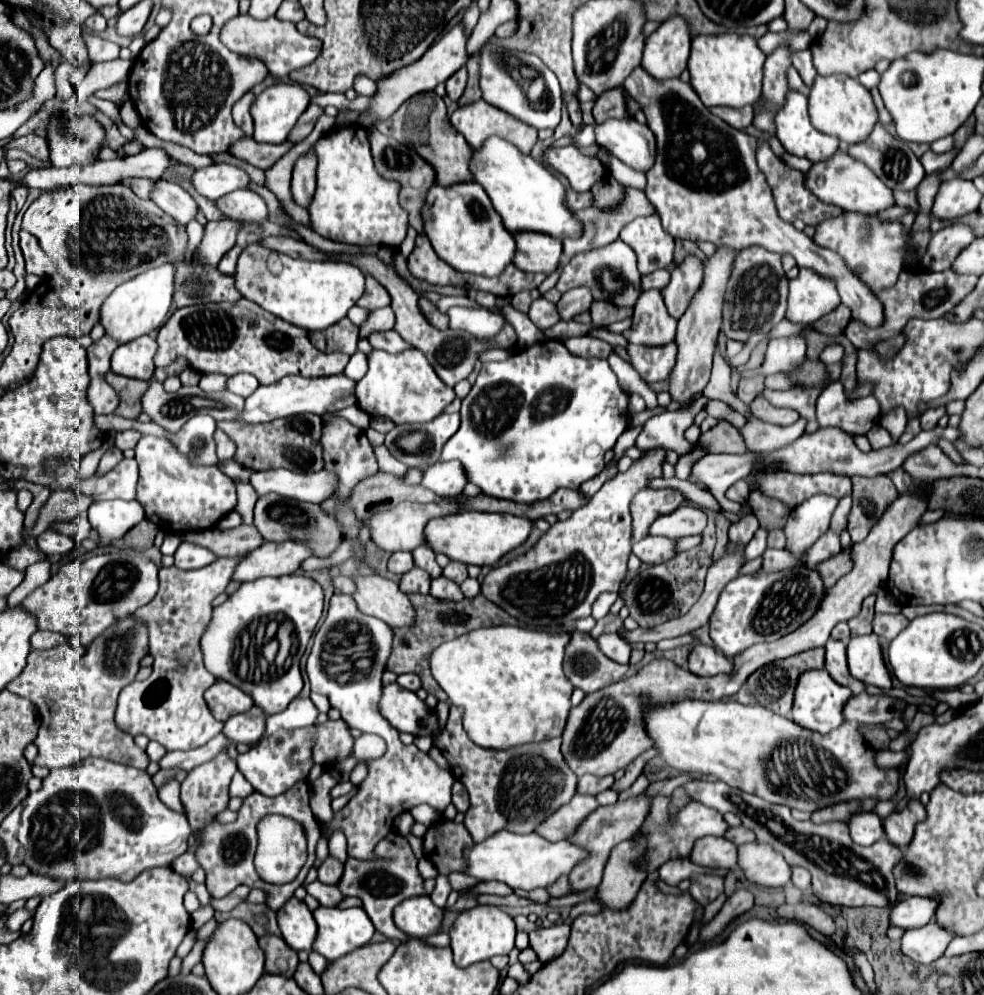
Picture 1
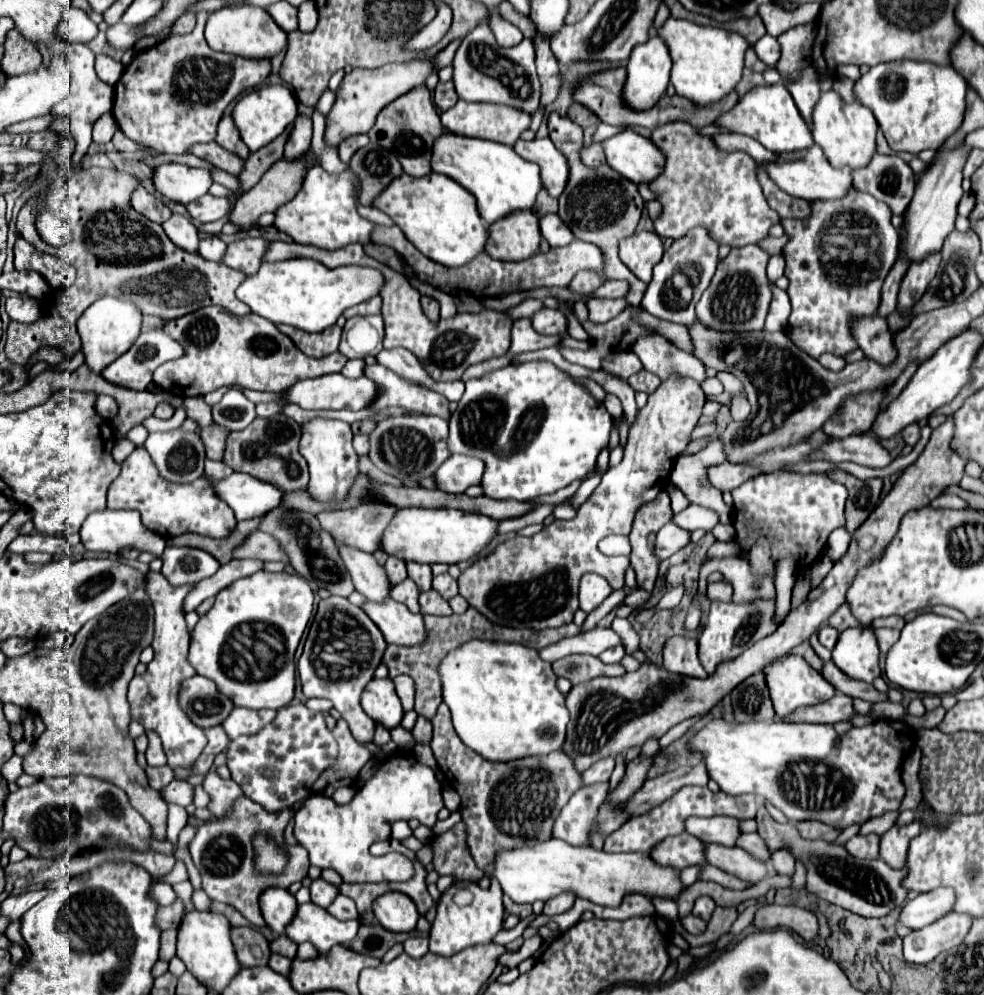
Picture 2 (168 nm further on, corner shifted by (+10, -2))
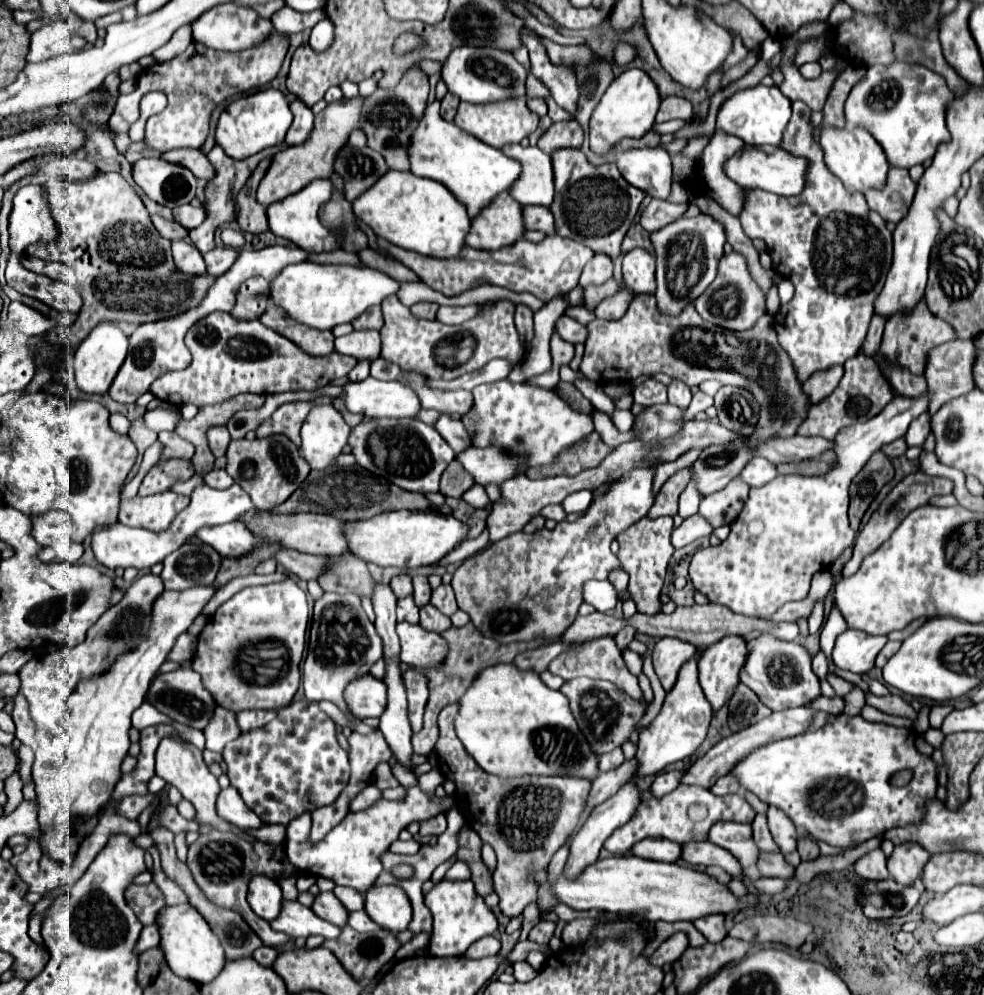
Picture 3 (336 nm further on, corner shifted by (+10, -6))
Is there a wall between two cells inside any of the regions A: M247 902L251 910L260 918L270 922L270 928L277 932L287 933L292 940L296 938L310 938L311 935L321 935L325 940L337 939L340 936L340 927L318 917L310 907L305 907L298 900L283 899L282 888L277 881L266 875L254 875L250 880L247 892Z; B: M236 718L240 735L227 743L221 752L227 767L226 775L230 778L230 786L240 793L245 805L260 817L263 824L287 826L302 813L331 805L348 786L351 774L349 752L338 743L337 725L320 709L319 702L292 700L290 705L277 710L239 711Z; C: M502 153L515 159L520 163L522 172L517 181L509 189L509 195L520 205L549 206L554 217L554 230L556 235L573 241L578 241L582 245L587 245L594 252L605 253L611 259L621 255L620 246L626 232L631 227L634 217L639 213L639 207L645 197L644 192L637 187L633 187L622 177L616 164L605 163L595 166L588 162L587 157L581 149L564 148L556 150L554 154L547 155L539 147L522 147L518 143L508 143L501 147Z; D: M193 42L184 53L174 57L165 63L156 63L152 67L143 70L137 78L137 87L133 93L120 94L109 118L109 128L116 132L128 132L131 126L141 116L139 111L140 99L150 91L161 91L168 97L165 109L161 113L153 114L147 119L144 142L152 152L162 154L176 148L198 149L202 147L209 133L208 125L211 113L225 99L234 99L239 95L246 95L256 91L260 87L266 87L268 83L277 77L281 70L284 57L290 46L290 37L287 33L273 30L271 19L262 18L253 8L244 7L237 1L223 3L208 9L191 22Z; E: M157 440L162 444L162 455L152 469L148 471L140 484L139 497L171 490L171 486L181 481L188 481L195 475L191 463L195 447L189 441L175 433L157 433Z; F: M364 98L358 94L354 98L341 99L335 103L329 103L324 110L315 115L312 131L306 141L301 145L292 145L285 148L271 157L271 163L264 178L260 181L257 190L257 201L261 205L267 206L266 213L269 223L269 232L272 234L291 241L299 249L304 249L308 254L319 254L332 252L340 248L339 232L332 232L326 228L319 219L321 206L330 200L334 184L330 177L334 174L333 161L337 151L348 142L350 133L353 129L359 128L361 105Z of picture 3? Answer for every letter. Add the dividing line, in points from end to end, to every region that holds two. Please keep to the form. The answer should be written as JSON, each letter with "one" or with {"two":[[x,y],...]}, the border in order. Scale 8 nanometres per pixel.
{"A":{"two":[[283,899],[277,915],[271,922]]},"B":{"two":[[277,710],[275,715],[266,724],[241,732]]},"C":{"two":[[551,155],[554,191],[549,206]]},"D":{"two":[[272,29],[258,43],[241,50],[217,50],[197,41],[193,42]]},"E":{"two":[[190,460],[175,457],[165,459],[157,464]]},"F":{"two":[[329,180],[325,178],[313,180],[302,189],[267,206]]}}

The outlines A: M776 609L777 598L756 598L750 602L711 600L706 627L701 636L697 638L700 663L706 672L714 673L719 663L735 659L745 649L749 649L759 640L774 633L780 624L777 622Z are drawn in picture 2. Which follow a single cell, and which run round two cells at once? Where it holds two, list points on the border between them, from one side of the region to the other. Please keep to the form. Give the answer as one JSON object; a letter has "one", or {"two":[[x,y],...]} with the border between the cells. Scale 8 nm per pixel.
{"A":"one"}

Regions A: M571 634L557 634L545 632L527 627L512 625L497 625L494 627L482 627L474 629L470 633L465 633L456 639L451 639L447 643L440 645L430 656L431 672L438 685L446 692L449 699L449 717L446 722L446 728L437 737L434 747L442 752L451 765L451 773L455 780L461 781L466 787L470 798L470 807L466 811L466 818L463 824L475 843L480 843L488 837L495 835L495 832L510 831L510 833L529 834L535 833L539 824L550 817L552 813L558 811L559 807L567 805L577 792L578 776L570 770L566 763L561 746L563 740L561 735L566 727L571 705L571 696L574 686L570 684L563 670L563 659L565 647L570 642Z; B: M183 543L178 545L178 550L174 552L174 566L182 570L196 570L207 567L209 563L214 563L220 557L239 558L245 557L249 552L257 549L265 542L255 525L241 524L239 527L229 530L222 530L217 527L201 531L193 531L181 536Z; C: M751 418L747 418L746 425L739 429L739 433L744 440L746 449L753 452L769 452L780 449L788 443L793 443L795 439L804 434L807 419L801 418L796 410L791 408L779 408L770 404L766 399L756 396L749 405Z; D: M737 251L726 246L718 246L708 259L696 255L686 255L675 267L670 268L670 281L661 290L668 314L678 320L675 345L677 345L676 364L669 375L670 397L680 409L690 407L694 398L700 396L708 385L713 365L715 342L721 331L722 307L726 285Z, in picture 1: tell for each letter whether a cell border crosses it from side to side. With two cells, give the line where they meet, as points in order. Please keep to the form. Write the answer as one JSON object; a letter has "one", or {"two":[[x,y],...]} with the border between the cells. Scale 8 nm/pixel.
{"A":{"two":[[450,705],[457,705],[462,710],[465,733],[486,748],[508,748],[560,737]]},"B":{"two":[[183,541],[196,542],[201,546],[206,546],[218,557]]},"C":{"two":[[751,416],[755,416],[765,422],[780,425],[792,424],[801,418]]},"D":{"two":[[706,260],[702,268],[701,284],[678,320]]}}

